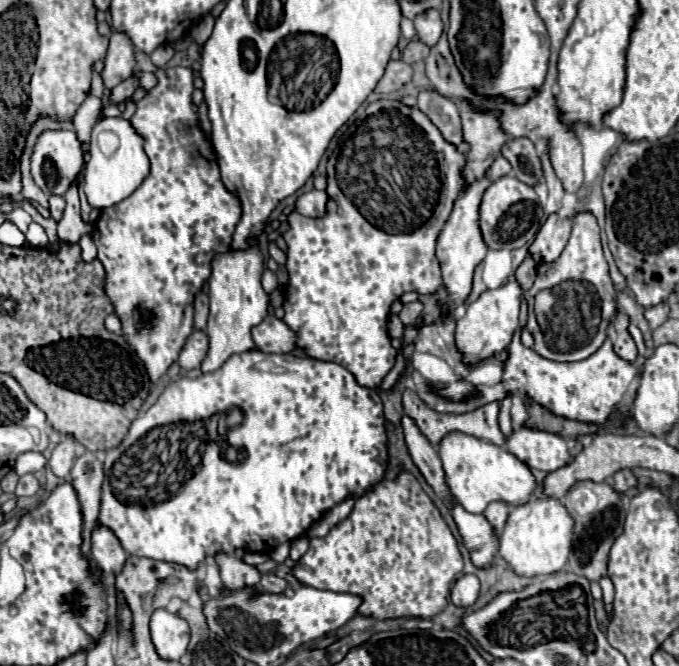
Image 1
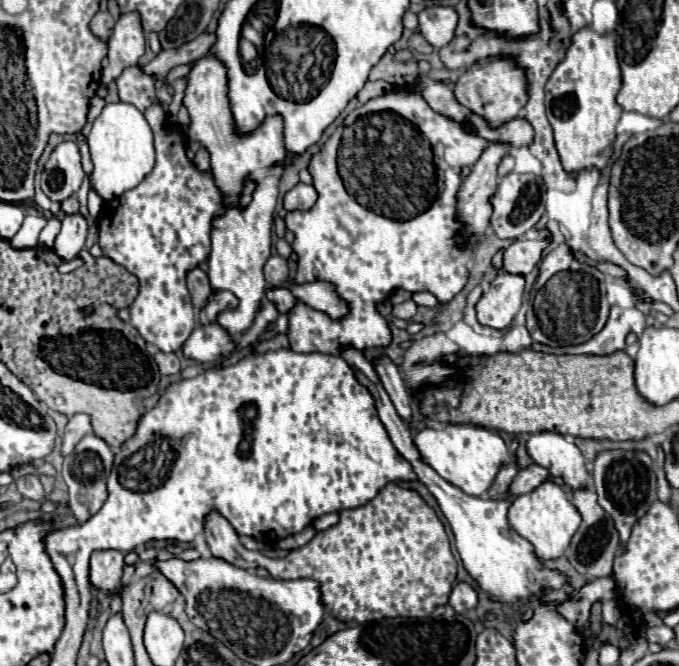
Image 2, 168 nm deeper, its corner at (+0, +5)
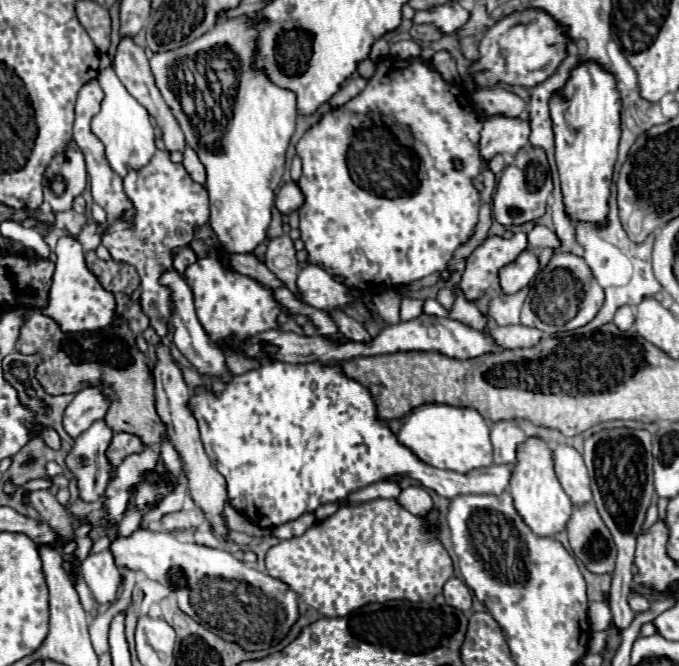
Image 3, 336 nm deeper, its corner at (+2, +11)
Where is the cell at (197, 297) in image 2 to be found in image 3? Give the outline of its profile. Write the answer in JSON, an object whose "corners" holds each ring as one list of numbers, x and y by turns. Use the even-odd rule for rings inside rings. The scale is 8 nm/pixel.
{"corners":[[188,245,186,247,176,247,176,253,172,253,172,265,180,275,184,275,184,269,194,261,196,261,196,255]]}

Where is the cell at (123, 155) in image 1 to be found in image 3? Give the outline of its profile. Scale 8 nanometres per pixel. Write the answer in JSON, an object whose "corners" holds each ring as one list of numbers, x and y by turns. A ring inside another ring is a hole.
{"corners":[[111,66,106,67,104,71,100,71,98,81,104,89,104,101,102,101,100,113,92,119,92,131,104,143,110,167,120,177,124,177,128,171,140,169,152,159,152,155,156,151,154,127,150,123,148,111,126,91,126,87,120,83,120,79,116,77,116,73,114,73]]}

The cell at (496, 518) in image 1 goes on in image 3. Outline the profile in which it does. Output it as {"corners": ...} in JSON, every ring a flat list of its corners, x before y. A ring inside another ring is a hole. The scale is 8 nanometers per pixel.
{"corners":[[516,419,510,421,496,421,490,429,490,439,494,445,494,463,510,463,516,461,516,447,526,439,524,431,520,429]]}

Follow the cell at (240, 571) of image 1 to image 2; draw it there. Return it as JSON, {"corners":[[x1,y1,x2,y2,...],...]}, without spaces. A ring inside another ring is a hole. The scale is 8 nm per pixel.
{"corners":[[388,483,374,499,370,499,362,507,342,511,340,521,334,527,316,533,310,543,290,551,282,559,270,559,258,551,248,551,246,547,242,547,236,531,218,513,210,513,206,517,206,541,214,557,220,557,236,567,266,567,273,578,318,581,324,605,332,611,336,619,344,623,366,623,384,617,428,617,438,605,448,605,448,597,456,581,458,567,450,549,450,539,436,511,414,489,402,489,396,483]]}

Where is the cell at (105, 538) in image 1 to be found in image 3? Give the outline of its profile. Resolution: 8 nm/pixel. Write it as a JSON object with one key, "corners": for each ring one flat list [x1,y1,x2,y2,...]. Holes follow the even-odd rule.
{"corners":[[110,551,88,555,80,567,82,567,84,581,88,583,88,587,94,593,94,599,100,605,108,605,116,601,116,591,122,579]]}

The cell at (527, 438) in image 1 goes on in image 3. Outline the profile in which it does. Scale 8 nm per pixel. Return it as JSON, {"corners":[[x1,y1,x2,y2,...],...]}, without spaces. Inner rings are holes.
{"corners":[[556,445,554,447,554,463,556,463,556,475,560,479,560,485,570,495,574,505,586,505,592,501,590,491,590,477,586,471,586,465,582,461,582,455,568,445]]}

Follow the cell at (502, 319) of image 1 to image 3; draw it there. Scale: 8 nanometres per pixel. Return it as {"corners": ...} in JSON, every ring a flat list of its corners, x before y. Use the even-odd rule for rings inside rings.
{"corners":[[526,249,524,253,520,253,520,257,516,261,512,261,504,269,500,269,502,291,504,293,516,293,516,291,520,291,538,273,538,267,540,267,538,255,532,249]]}

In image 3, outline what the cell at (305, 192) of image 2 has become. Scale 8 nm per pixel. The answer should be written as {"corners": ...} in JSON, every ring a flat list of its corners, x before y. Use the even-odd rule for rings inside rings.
{"corners":[[290,181,286,185,282,185,274,197,274,207,282,213,282,215,288,215,292,211,296,211,300,205,304,203,304,195,300,191,300,187]]}

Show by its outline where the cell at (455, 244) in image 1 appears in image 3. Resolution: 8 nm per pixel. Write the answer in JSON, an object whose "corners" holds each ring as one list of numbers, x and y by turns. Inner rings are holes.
{"corners":[[486,117,480,139,480,155,488,161,498,153,516,153,528,143,528,137,528,117]]}

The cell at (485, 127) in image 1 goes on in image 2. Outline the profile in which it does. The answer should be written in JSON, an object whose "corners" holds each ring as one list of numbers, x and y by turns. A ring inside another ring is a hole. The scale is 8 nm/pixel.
{"corners":[[484,59,472,65,454,85,454,95,472,113,482,115,490,127,502,127,502,123,516,119,528,101,524,73,510,59]]}

